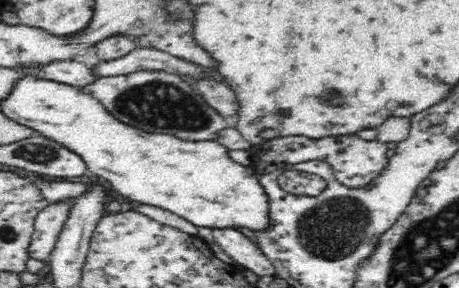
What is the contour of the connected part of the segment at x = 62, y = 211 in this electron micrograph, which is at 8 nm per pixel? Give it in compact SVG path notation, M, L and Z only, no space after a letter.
M74 198L49 203L41 213L38 213L29 245L29 257L38 259L38 261L48 261L58 235L68 219L69 209L72 207Z

